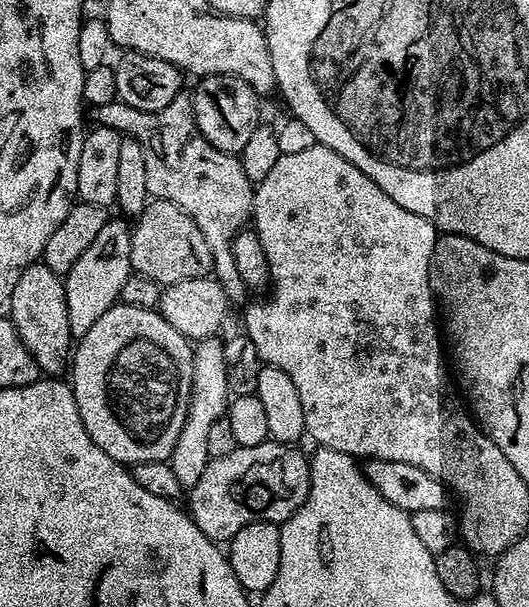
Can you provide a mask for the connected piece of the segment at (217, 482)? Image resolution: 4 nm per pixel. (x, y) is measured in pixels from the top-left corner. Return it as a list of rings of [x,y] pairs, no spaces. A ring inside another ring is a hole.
[[[266,441],[250,447],[237,447],[227,457],[210,459],[203,475],[193,487],[188,488],[187,510],[193,516],[195,525],[214,543],[221,545],[233,539],[243,525],[252,523],[285,523],[303,505],[309,492],[309,461],[302,448],[288,443]]]

